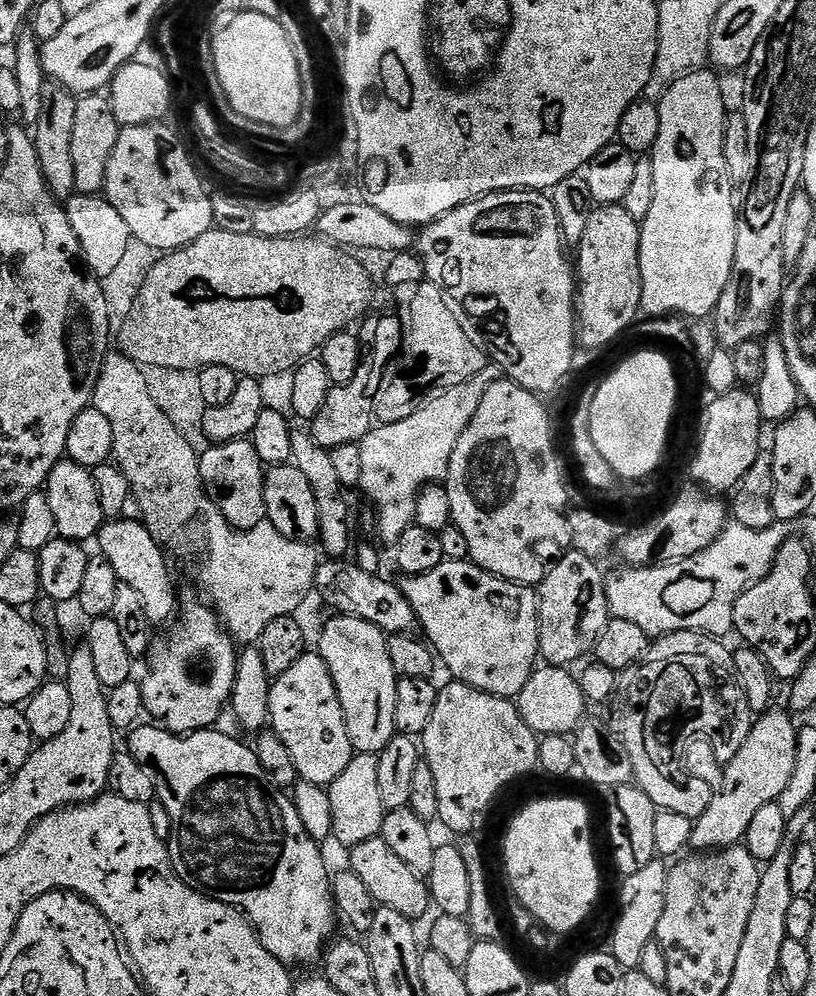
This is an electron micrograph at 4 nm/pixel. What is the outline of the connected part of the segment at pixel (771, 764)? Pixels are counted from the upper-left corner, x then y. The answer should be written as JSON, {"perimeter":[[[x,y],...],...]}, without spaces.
{"perimeter":[[[769,710],[753,723],[742,750],[727,761],[724,781],[718,784],[710,806],[695,821],[692,830],[691,847],[696,850],[719,850],[739,845],[750,830],[754,814],[762,806],[777,803],[780,795],[790,786],[794,774],[797,725],[792,725],[793,717],[787,711]]]}

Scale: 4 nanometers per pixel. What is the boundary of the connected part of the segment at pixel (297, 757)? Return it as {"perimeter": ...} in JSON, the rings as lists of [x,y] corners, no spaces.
{"perimeter":[[[305,651],[304,656],[286,670],[286,674],[273,679],[270,714],[271,731],[286,742],[286,750],[290,750],[290,758],[294,758],[301,780],[327,786],[334,783],[346,766],[350,766],[354,755],[350,734],[346,734],[334,678],[319,651]]]}

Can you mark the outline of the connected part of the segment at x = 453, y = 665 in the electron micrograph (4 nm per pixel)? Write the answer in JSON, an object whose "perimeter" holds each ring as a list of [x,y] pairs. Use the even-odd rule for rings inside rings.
{"perimeter":[[[471,559],[444,560],[430,574],[404,576],[399,581],[406,602],[414,606],[419,627],[431,644],[441,665],[453,672],[461,684],[488,692],[491,696],[515,698],[533,674],[540,656],[540,605],[535,587],[514,584],[482,570]]]}

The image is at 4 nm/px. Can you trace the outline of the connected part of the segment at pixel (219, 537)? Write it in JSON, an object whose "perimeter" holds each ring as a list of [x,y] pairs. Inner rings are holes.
{"perimeter":[[[119,350],[109,351],[98,374],[98,386],[92,395],[91,407],[97,408],[108,419],[110,426],[114,426],[114,463],[122,470],[126,482],[132,488],[134,508],[136,504],[140,511],[139,519],[161,548],[169,553],[177,552],[180,556],[193,556],[196,559],[196,580],[204,591],[203,599],[219,616],[220,623],[237,645],[259,645],[262,630],[266,630],[266,626],[270,626],[274,618],[299,613],[304,599],[308,595],[311,597],[314,592],[316,571],[322,563],[317,549],[311,543],[291,540],[278,534],[278,530],[274,530],[274,526],[267,522],[245,532],[228,525],[218,506],[214,506],[214,502],[204,491],[200,457],[197,449],[192,449],[193,441],[180,433],[174,422],[170,422],[170,418],[162,414],[162,410],[158,410],[158,404],[154,402],[154,398],[150,398],[150,386],[146,386],[144,369],[140,365]]]}

